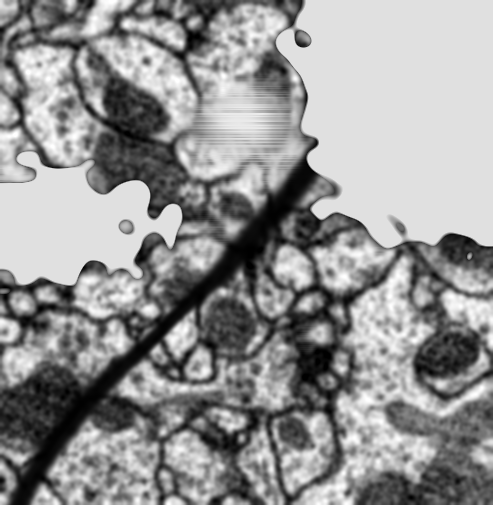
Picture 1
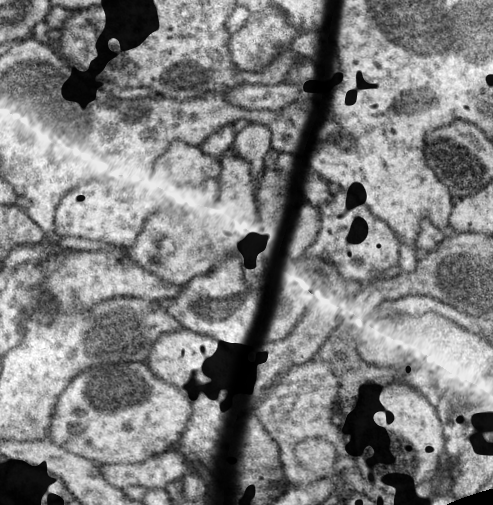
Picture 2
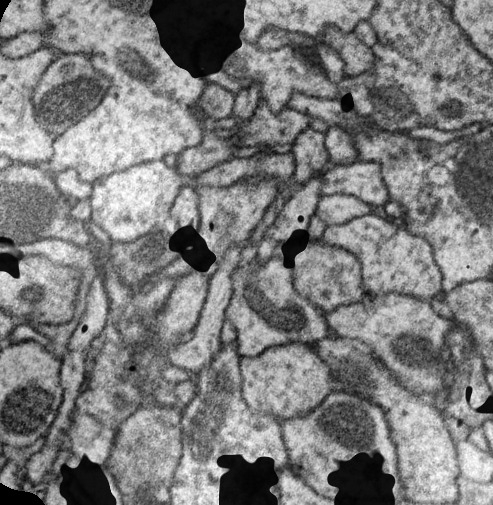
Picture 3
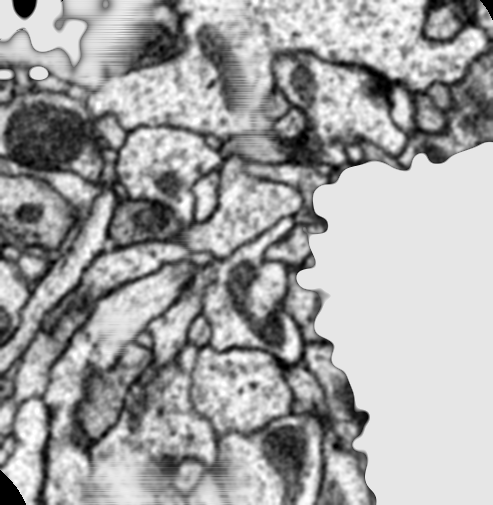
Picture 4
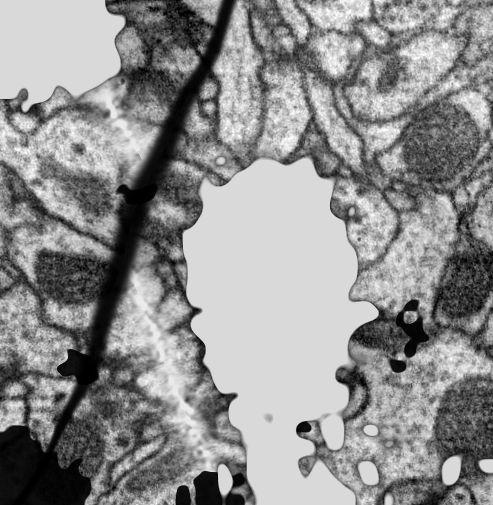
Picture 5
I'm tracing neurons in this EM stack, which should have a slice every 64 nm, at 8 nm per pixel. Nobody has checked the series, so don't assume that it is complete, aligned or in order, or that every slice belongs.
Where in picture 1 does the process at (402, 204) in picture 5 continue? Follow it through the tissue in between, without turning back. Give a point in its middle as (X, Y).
(423, 296)

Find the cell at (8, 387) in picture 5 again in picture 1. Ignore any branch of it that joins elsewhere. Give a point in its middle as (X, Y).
(23, 304)

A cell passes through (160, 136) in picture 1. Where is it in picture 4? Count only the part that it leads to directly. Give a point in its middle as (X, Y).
(274, 473)

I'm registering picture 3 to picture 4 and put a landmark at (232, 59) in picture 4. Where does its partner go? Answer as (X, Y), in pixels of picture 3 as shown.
(164, 77)

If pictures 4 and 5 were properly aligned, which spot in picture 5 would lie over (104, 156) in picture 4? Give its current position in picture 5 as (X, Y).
(390, 180)

